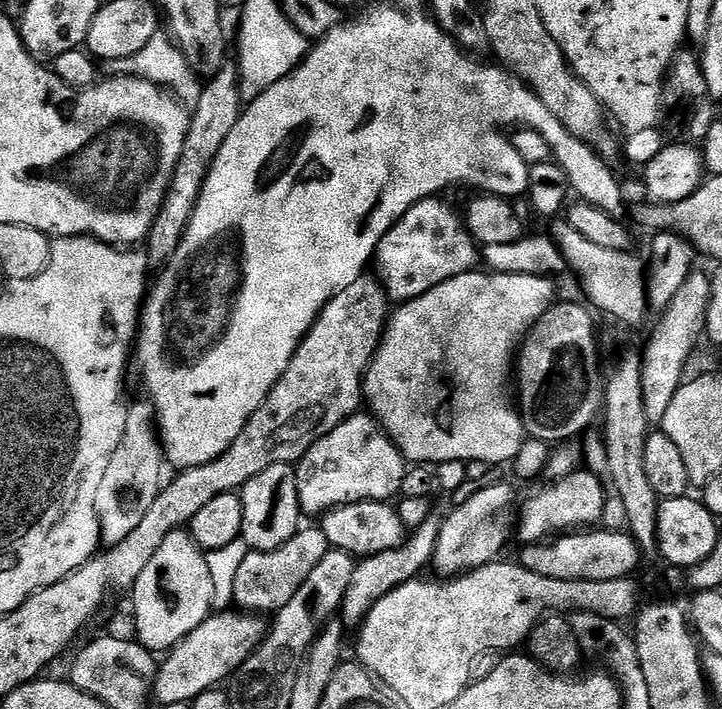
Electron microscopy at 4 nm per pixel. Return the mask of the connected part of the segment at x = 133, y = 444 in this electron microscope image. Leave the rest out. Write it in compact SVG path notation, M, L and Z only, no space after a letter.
M144 398L137 404L127 407L124 414L124 433L118 442L118 450L114 450L114 458L110 458L110 466L106 466L106 474L102 474L102 483L98 485L98 498L96 499L96 513L100 523L100 538L105 545L111 546L122 542L130 536L130 530L146 518L146 510L154 506L154 498L158 498L162 487L160 480L160 467L165 467L166 457L158 439L158 425L155 421L155 408Z

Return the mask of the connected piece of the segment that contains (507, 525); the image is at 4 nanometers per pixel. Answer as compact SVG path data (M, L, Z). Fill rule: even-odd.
M488 484L480 488L469 500L464 500L452 513L446 515L440 521L438 530L438 546L432 555L431 571L440 578L455 578L463 576L466 572L473 572L475 568L481 568L487 564L501 559L500 551L508 542L508 535L513 535L514 525L518 520L518 500L516 504L516 492L508 484Z

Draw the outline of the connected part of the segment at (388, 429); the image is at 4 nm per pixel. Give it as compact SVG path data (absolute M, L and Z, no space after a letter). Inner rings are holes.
M473 270L450 278L434 290L422 294L413 300L405 300L399 305L400 308L391 313L384 330L384 337L380 339L380 345L375 358L364 376L364 400L372 409L371 415L375 417L384 435L394 442L394 446L402 453L405 461L412 464L427 464L437 466L451 460L471 462L477 460L480 464L504 464L516 459L518 450L524 445L526 433L524 421L520 419L514 396L508 393L508 379L514 376L514 357L524 342L525 336L532 331L532 327L544 317L545 312L552 307L557 299L556 292L552 289L553 281L543 276L511 276L510 274L498 274L487 270Z

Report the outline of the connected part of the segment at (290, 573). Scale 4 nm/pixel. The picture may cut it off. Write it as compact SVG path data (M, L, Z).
M318 526L301 527L300 531L294 534L294 538L290 538L290 542L278 546L278 550L269 552L249 550L246 558L242 558L242 567L239 568L238 575L234 577L232 598L235 607L248 614L281 612L286 606L286 602L290 602L290 598L294 598L294 594L298 594L302 582L306 582L306 578L310 578L314 566L318 566L318 562L322 562L322 558L326 558L329 551L330 545L326 534Z

